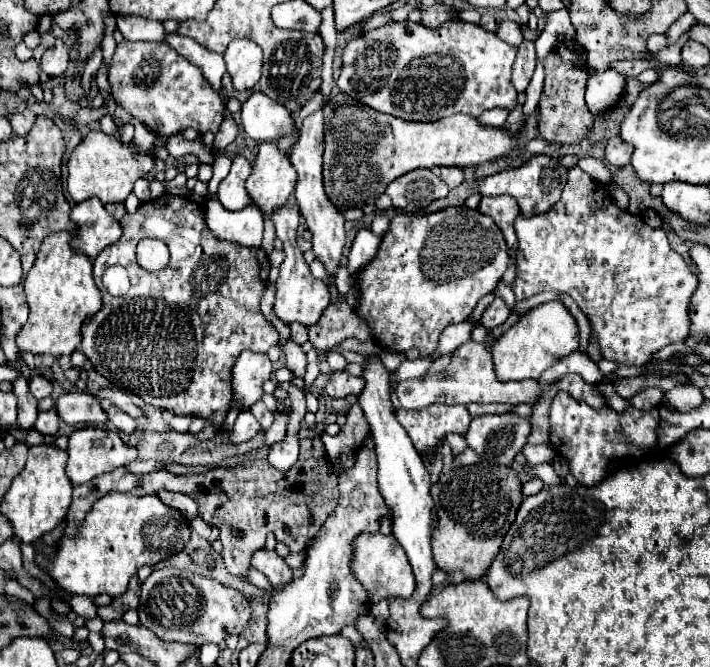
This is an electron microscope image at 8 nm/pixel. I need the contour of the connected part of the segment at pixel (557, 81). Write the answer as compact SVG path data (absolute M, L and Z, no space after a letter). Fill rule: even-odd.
M551 50L545 56L543 68L545 68L545 86L539 100L539 110L541 110L539 134L543 136L543 140L551 144L571 144L571 146L579 144L593 128L593 118L585 104L587 74L581 66L567 64L555 50Z

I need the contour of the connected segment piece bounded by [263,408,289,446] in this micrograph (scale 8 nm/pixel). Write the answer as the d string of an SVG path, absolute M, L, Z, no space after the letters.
M285 408L279 416L277 416L277 422L263 432L263 440L267 446L275 444L275 442L281 442L285 438L285 432L287 432L287 414L289 414L289 408Z

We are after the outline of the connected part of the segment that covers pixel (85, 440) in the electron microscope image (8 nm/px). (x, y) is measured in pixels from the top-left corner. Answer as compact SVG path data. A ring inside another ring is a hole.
M83 428L83 430L75 430L69 436L69 462L67 462L67 476L71 478L73 484L85 484L93 478L97 478L99 474L105 474L109 470L115 470L119 466L127 466L129 462L137 460L137 450L129 448L127 444L123 444L123 440L119 438L117 432L113 430L103 430L103 428Z

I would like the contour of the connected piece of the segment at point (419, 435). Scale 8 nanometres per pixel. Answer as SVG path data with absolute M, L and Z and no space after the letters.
M437 406L425 410L405 410L397 408L397 420L411 436L411 442L419 454L425 454L425 450L435 448L439 440L443 440L449 432L465 434L469 430L471 414L467 412L467 406Z

